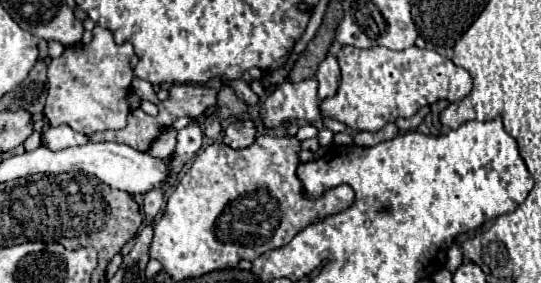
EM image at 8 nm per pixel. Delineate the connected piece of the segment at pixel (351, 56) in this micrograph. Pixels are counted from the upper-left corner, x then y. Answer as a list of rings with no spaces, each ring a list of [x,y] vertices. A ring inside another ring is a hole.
[[[342,46],[336,60],[342,72],[340,88],[334,98],[322,100],[320,110],[322,116],[336,118],[350,130],[358,132],[378,132],[384,124],[394,122],[396,118],[410,118],[422,106],[430,106],[438,100],[460,102],[472,90],[472,78],[464,68],[442,58],[434,50],[422,50],[418,46],[410,46],[400,52],[384,46],[366,50]]]

